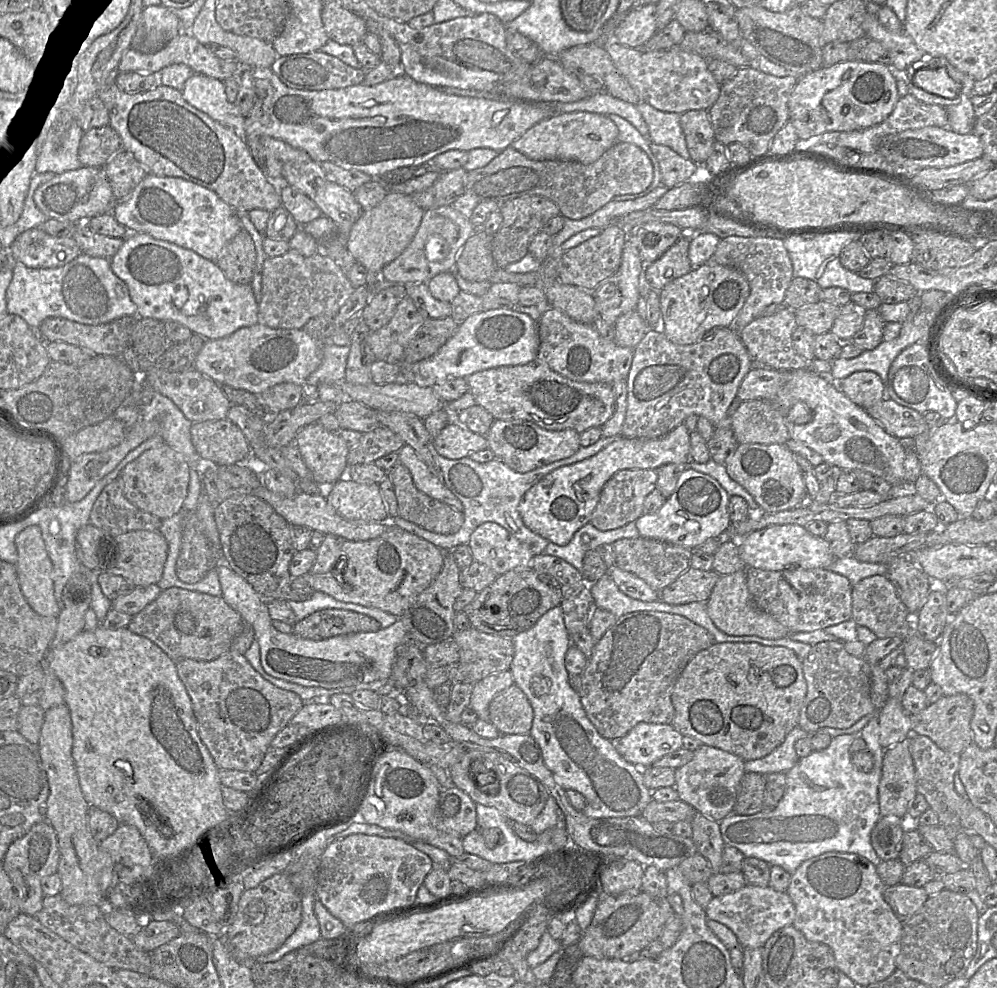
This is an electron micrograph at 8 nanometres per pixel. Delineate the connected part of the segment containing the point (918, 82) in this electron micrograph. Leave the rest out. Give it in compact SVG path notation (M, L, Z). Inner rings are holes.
M944 66L919 70L913 83L916 87L943 98L955 99L962 95L963 99L962 85L950 77Z

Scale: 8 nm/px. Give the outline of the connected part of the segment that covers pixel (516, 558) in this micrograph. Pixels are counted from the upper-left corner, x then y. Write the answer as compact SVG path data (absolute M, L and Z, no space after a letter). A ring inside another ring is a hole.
M493 522L479 525L467 545L474 561L487 566L498 576L511 570L530 568L535 556L526 544Z

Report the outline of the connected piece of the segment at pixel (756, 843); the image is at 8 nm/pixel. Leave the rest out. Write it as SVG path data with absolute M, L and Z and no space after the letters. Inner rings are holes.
M878 716L873 717L860 731L867 750L874 757L874 766L869 773L858 771L850 754L850 745L857 735L840 735L832 738L830 745L821 751L812 751L785 773L785 792L777 806L769 811L760 811L753 815L730 814L719 822L722 839L726 846L738 849L745 857L758 858L770 866L780 866L789 874L804 861L827 852L852 853L862 856L875 866L882 860L871 845L871 832L880 820L878 786L882 774L885 749L879 743Z

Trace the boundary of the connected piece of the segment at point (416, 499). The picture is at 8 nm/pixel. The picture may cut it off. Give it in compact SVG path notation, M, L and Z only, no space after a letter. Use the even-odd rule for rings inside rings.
M397 463L387 472L394 486L400 519L438 534L459 531L463 524L462 512L420 492L403 464Z

